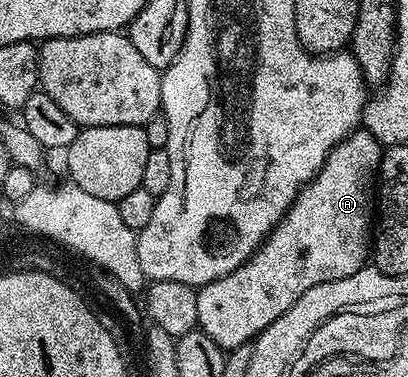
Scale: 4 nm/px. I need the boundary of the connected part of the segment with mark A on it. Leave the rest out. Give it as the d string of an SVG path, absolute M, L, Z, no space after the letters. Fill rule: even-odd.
M357 128L343 138L328 154L324 167L301 188L292 207L268 233L264 243L244 261L244 265L196 290L198 329L225 352L247 346L263 330L270 328L270 324L274 324L274 320L278 320L278 316L282 316L282 312L286 312L302 292L314 288L314 284L342 280L342 276L358 272L358 268L369 261L370 243L374 238L374 191L378 186L381 153L380 142L374 140L369 130Z

